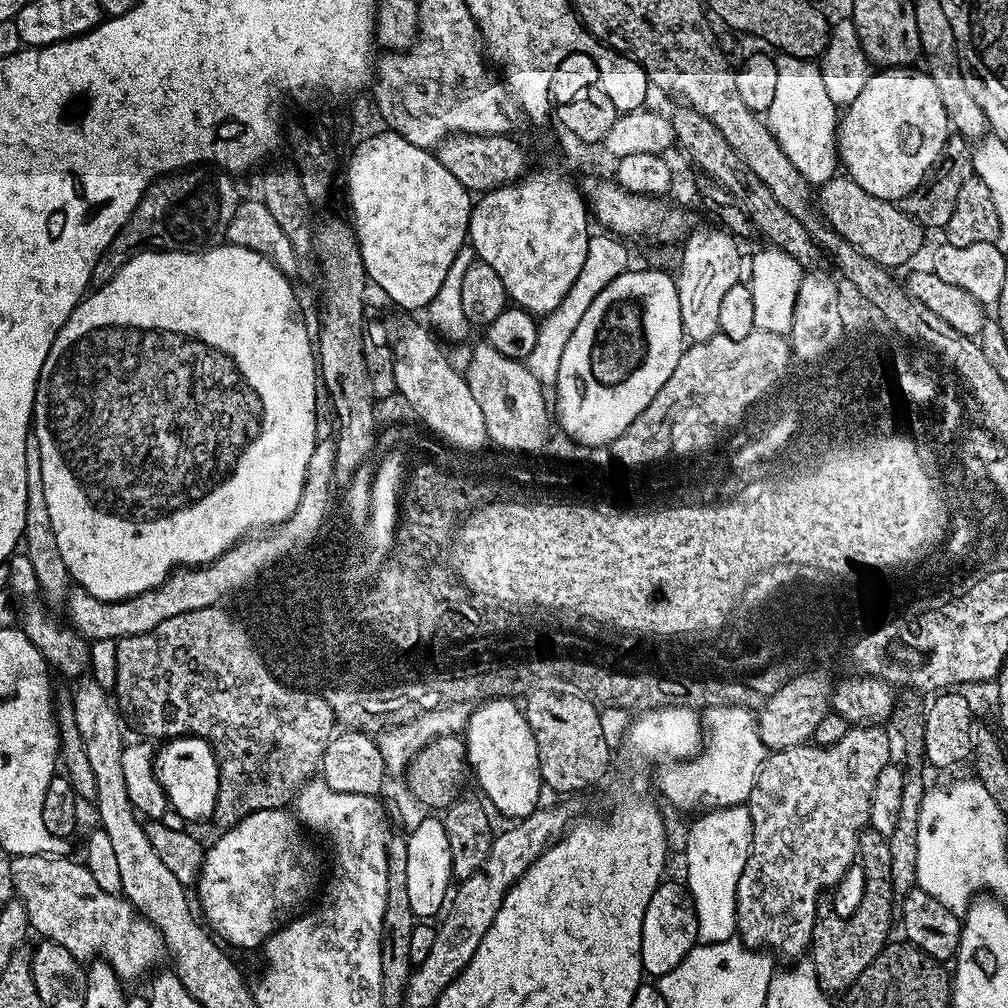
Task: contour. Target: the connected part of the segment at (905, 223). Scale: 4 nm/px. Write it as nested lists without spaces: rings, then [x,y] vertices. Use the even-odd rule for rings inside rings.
[[[837,174],[819,186],[818,211],[839,236],[854,246],[854,250],[866,254],[866,258],[889,270],[897,270],[910,263],[924,244],[925,229],[915,224],[901,210],[899,203],[866,194],[858,182],[844,174]]]

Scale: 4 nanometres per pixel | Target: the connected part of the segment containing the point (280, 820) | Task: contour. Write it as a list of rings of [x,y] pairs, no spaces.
[[[284,808],[258,810],[242,818],[242,822],[238,822],[234,827],[223,829],[219,835],[212,845],[207,845],[200,879],[194,885],[194,892],[200,895],[199,911],[202,916],[204,911],[203,919],[207,927],[221,941],[229,940],[236,948],[259,949],[276,931],[276,915],[298,907],[311,894],[312,887],[320,876],[320,860],[316,857],[315,850],[304,841],[305,833],[300,821]]]

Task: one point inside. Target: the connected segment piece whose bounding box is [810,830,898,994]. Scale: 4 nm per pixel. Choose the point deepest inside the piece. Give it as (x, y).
(840, 949)

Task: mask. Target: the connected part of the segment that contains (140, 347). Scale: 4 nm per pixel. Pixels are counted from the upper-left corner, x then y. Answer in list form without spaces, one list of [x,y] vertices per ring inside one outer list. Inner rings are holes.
[[[224,242],[204,251],[194,252],[139,252],[106,286],[89,291],[84,299],[77,304],[76,309],[66,318],[62,330],[54,338],[54,346],[50,346],[50,354],[46,354],[46,362],[40,371],[36,397],[32,403],[32,422],[34,435],[38,438],[38,450],[42,462],[42,486],[46,490],[46,506],[50,509],[50,523],[54,526],[54,534],[58,537],[58,551],[62,554],[62,562],[66,562],[66,570],[73,581],[76,580],[81,589],[89,592],[99,600],[125,600],[143,592],[150,592],[160,587],[173,571],[181,566],[199,566],[210,564],[217,560],[222,553],[231,550],[235,544],[245,539],[255,528],[267,529],[269,526],[279,526],[294,514],[298,502],[302,498],[304,482],[308,478],[310,454],[314,454],[316,445],[316,393],[318,391],[317,353],[314,351],[314,340],[308,337],[308,328],[300,317],[300,304],[296,301],[296,292],[292,289],[293,281],[277,270],[262,254],[254,250],[246,250],[242,246]]]

